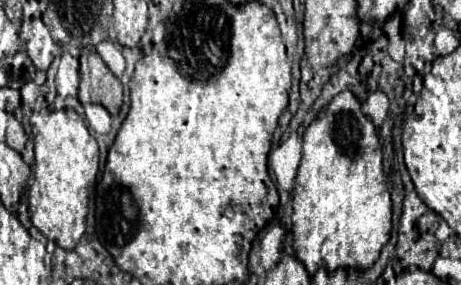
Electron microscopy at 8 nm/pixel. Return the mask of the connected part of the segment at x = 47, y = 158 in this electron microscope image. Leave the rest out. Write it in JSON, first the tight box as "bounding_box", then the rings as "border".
{"bounding_box":[28,109,98,249],"border":[[[42,109],[30,117],[34,135],[34,183],[28,191],[32,225],[62,249],[74,249],[86,231],[88,195],[98,173],[98,143],[72,109]]]}

